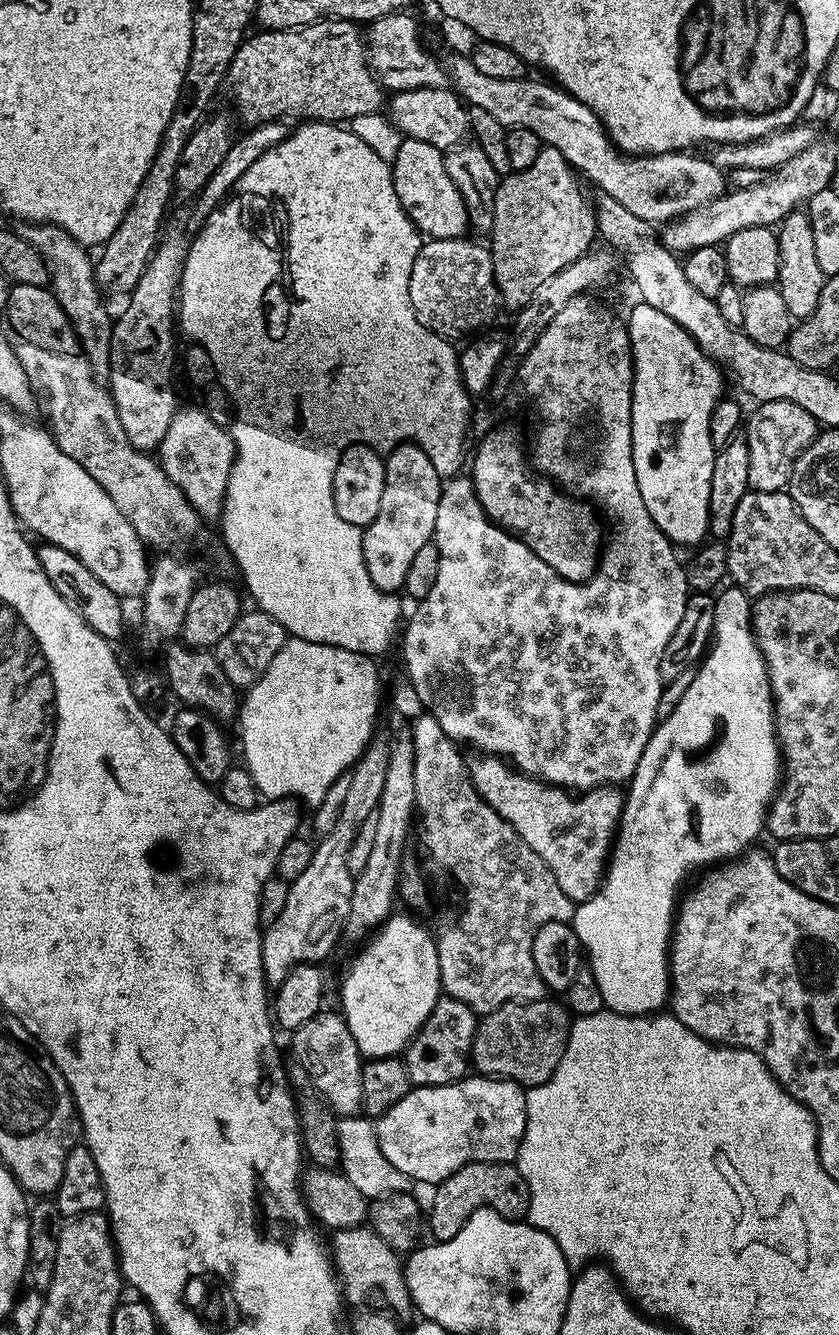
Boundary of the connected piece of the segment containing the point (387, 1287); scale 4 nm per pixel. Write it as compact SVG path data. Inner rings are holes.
M371 1226L338 1228L330 1236L332 1267L340 1281L343 1295L356 1310L367 1310L393 1317L413 1315L414 1309L410 1290L406 1286L401 1253L395 1252ZM332 1236L332 1240L331 1240Z

